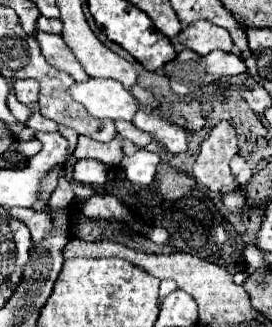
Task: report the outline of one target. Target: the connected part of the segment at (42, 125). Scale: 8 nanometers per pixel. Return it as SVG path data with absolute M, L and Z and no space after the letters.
M34 112L34 114L30 116L30 120L26 122L26 126L30 126L30 128L36 130L36 132L56 132L56 130L58 130L58 124L56 124L54 120L42 116L40 112Z

